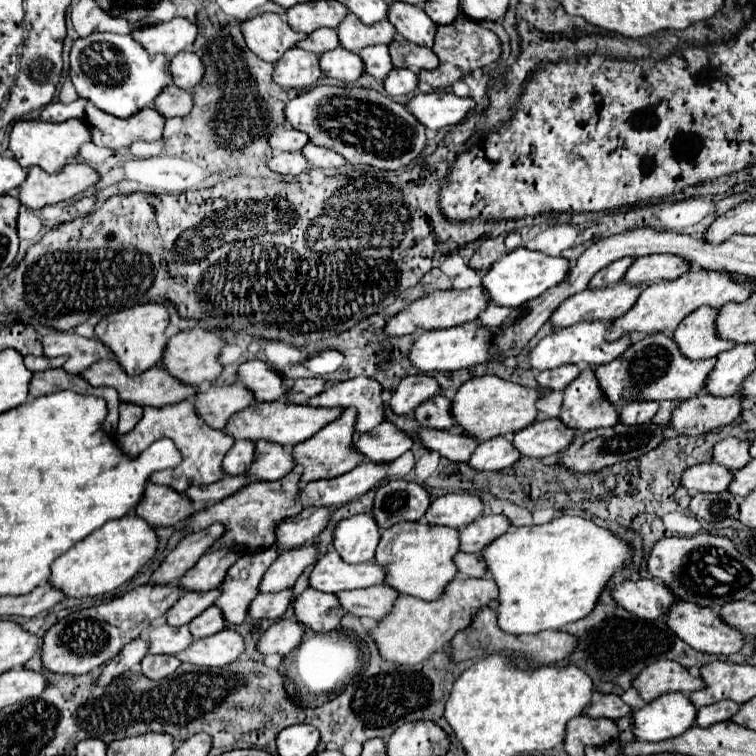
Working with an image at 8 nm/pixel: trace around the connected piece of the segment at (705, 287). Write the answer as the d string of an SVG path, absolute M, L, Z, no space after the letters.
M690 270L672 282L656 282L646 286L640 298L636 300L636 304L620 320L612 322L606 340L614 342L624 336L644 336L644 334L674 330L680 324L680 320L684 320L690 312L694 312L700 306L722 308L726 302L744 302L748 298L750 298L750 290L732 282L726 274L720 274L714 270L712 272Z

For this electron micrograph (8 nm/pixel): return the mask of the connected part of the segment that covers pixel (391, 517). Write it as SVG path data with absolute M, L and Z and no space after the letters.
M390 480L376 490L372 516L384 530L402 520L416 522L424 516L430 504L430 494L424 486L406 480Z

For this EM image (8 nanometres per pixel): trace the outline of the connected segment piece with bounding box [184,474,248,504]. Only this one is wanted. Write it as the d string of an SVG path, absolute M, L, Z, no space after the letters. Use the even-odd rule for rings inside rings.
M224 476L218 482L212 484L204 484L204 486L192 486L184 492L184 496L190 496L192 502L206 502L206 504L214 504L218 500L224 500L228 496L232 496L236 490L240 490L244 484L248 484L248 478L242 476Z

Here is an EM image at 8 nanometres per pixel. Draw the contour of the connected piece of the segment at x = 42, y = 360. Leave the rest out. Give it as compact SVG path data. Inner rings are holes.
M24 356L24 364L28 370L32 372L40 372L40 370L50 370L50 368L60 368L64 364L64 356L62 358L46 358L46 356Z

